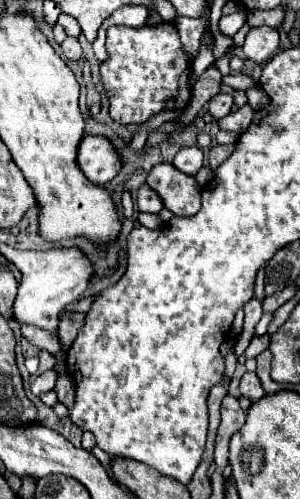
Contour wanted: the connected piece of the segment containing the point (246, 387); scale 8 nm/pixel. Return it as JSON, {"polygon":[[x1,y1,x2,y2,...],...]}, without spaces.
{"polygon":[[244,373,242,381,240,381,240,391,244,397,248,397,252,403,264,397,264,389,260,385,260,379,256,377,256,373]]}

